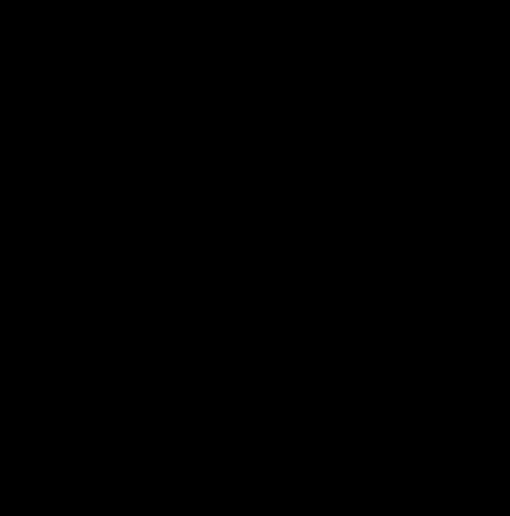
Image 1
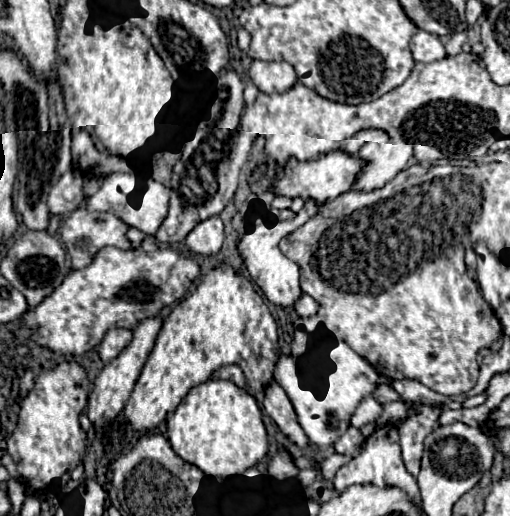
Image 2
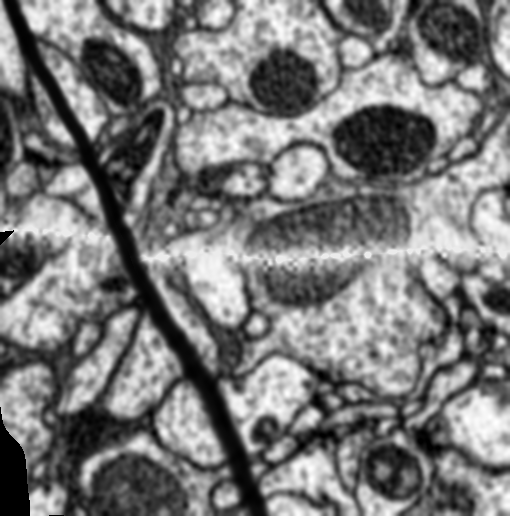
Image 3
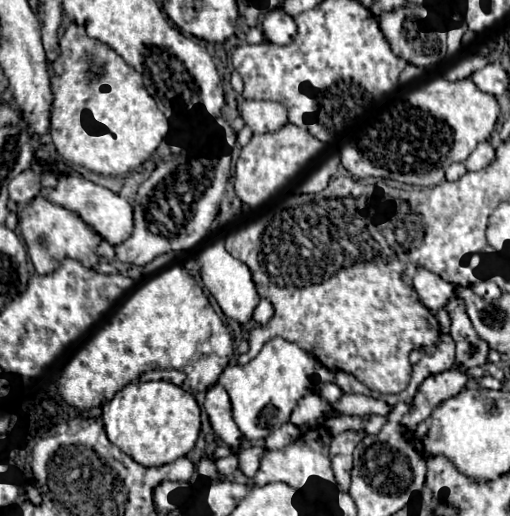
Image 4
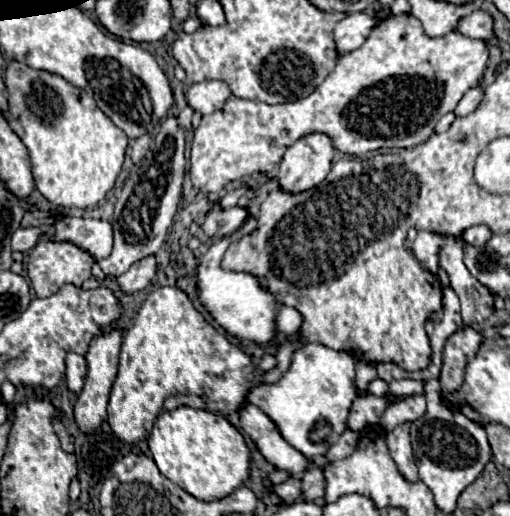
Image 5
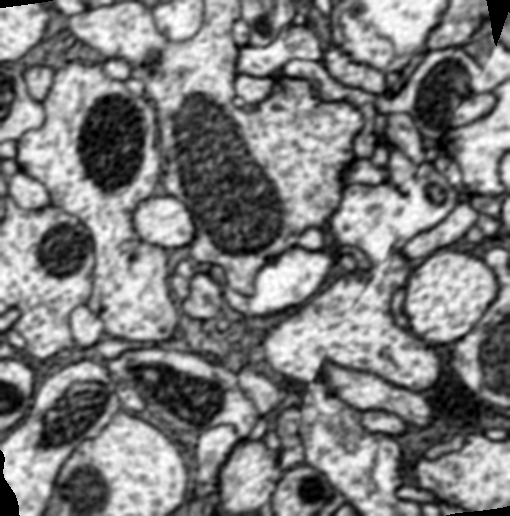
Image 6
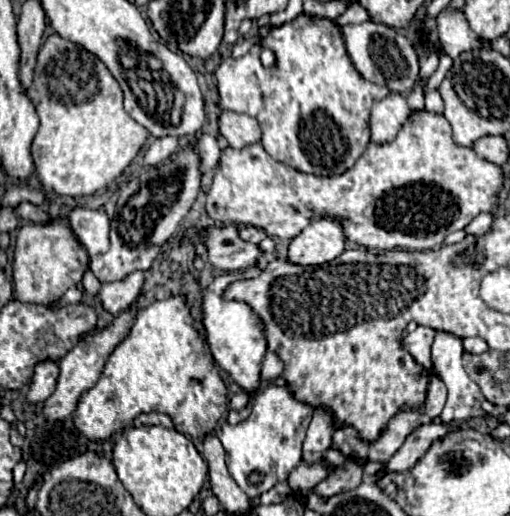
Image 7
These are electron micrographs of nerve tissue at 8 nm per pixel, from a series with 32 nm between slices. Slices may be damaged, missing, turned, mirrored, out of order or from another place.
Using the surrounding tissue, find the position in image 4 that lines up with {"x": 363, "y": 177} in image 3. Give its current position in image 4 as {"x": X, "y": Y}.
{"x": 378, "y": 175}

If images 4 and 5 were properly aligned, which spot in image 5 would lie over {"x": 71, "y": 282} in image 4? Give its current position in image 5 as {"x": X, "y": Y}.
{"x": 67, "y": 297}

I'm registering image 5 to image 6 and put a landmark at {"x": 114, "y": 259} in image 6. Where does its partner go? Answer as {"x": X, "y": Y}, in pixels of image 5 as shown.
{"x": 272, "y": 122}

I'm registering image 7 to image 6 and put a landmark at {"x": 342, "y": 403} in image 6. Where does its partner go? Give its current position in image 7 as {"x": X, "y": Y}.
{"x": 72, "y": 348}

